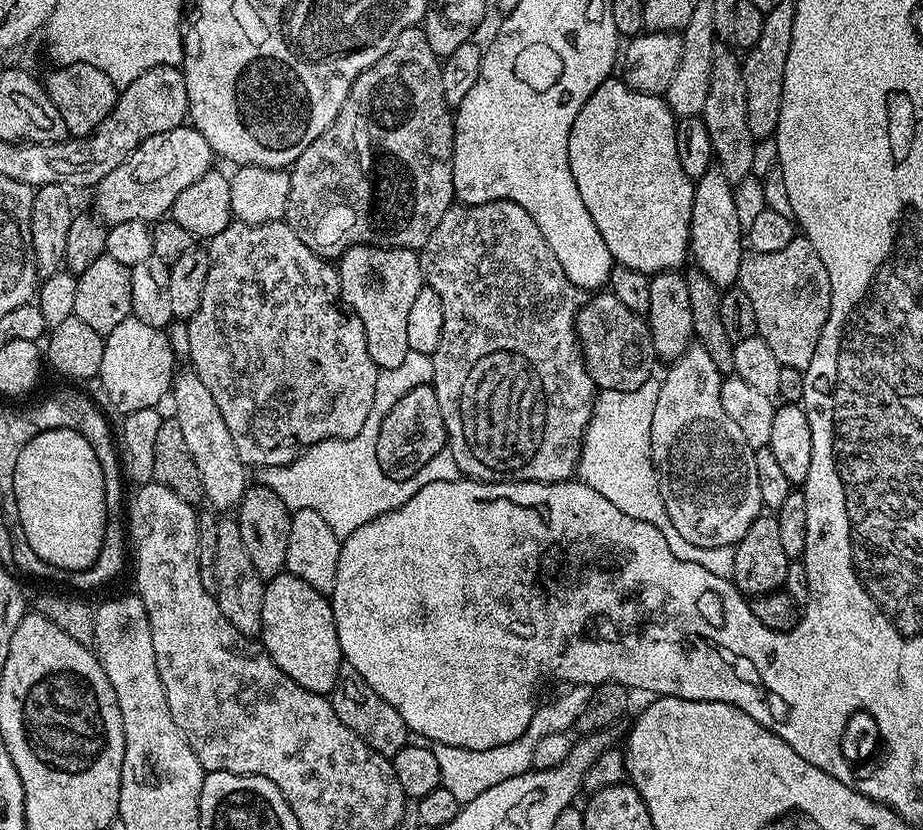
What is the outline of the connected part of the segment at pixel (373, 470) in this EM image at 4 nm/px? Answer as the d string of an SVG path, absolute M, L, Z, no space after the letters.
M408 351L399 366L378 371L378 382L374 386L374 406L370 406L370 418L366 418L366 426L362 426L358 434L348 440L323 440L305 448L294 462L261 468L258 472L259 483L274 490L274 494L278 494L278 498L282 498L282 502L286 502L292 512L303 508L318 510L318 514L330 522L336 537L341 542L344 541L347 536L354 534L354 530L366 526L366 522L393 512L414 498L418 487L415 479L394 480L382 470L376 457L378 430L402 394L414 390L414 386L431 383L432 357Z

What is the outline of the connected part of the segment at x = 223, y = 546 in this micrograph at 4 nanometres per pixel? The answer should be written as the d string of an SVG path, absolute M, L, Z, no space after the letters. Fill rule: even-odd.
M218 519L218 546L214 549L214 562L218 570L218 590L214 595L222 614L226 614L226 622L230 622L234 630L238 630L246 637L259 637L265 581L258 574L258 570L254 570L254 562L250 562L250 554L246 554L239 519Z

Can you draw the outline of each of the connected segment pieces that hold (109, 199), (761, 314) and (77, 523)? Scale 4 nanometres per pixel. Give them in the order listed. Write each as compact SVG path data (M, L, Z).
M181 126L166 130L166 134L154 134L154 138L146 138L146 142L139 144L118 170L110 170L110 174L95 185L95 215L108 226L131 220L155 222L167 217L174 206L174 198L178 198L186 186L198 182L202 174L213 171L212 160L214 153L210 142L202 138L197 128Z
M797 234L792 237L790 246L785 246L783 250L774 250L774 254L749 251L740 261L738 287L750 297L750 303L754 306L756 335L764 339L766 346L770 346L780 367L793 368L804 373L814 358L814 350L818 350L818 338L822 338L822 330L830 318L830 274L826 274L826 266L822 266L818 250L810 246L806 237Z
M68 429L41 432L39 440L32 440L32 444L27 444L24 456L20 456L16 468L16 492L28 540L32 540L32 548L36 548L40 556L48 556L48 560L55 564L68 564L68 568L80 568L80 564L89 568L96 561L104 545L108 511L104 475L96 461L94 446L90 446L86 438Z

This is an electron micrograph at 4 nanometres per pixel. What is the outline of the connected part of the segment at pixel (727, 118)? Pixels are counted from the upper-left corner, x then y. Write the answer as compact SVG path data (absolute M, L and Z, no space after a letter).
M717 46L714 50L710 66L710 90L706 93L706 106L702 113L706 130L710 134L715 163L733 186L753 175L752 167L756 164L758 147L757 141L750 134L750 126L746 126L746 82L741 57L735 54L728 46Z

